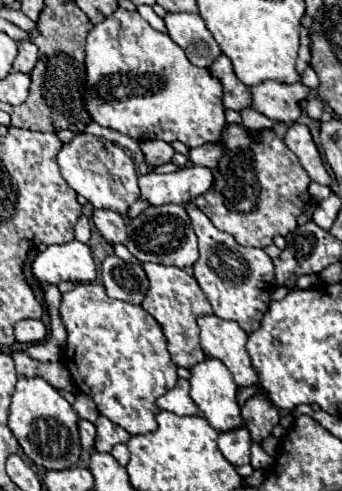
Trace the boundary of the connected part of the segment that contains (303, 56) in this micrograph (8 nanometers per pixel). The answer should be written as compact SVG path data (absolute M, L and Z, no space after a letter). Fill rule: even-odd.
M300 25L300 51L298 51L298 61L296 61L296 67L298 67L298 73L302 75L302 71L310 65L310 37L308 37L308 31L304 25Z

